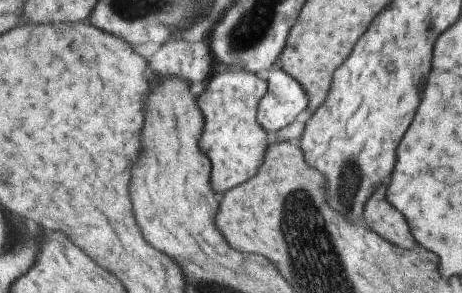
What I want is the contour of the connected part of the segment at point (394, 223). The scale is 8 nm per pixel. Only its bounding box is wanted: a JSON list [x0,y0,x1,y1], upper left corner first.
[363,185,417,249]

